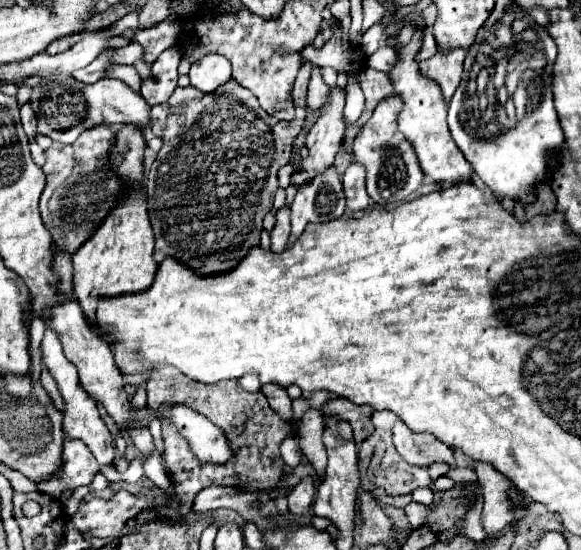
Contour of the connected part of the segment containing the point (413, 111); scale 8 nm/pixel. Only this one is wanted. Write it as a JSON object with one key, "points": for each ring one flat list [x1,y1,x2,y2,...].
{"points":[[418,32,408,46,402,46,398,50,398,64,390,72,390,78,394,82,394,94,402,96,404,100,404,110,398,116,398,128,406,138,410,140,418,162,422,166,422,172,428,180,436,182,472,182,474,168,466,162,458,146,454,144,448,124,446,124,446,102,442,98,442,92,436,82,430,82,418,72,418,64,414,62,414,54,420,50,422,44,422,32]]}

